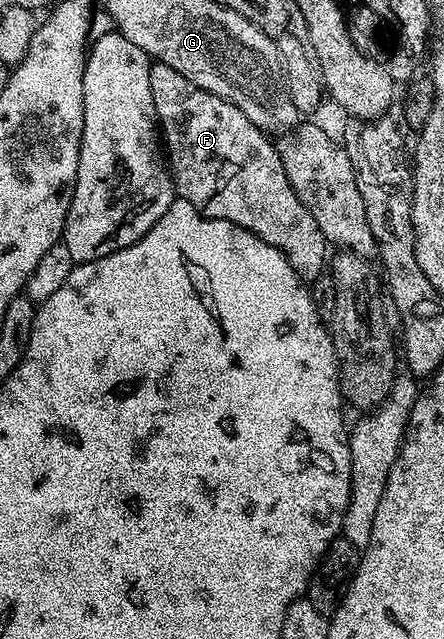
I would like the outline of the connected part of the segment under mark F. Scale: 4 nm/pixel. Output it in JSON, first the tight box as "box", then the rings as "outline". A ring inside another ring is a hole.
{"box":[149,61,329,280],"outline":[[[152,61],[149,89],[153,91],[153,108],[165,143],[165,154],[169,159],[176,195],[189,200],[189,204],[193,204],[193,208],[200,210],[206,218],[231,222],[238,229],[253,232],[255,237],[265,240],[265,244],[273,244],[275,251],[289,260],[300,278],[314,280],[320,277],[329,258],[329,243],[321,228],[317,228],[317,220],[313,220],[309,208],[305,208],[297,192],[293,192],[293,184],[289,184],[289,176],[285,176],[276,143],[258,130],[249,116],[241,112],[241,108],[185,80],[185,76],[169,68],[169,64]]]}

